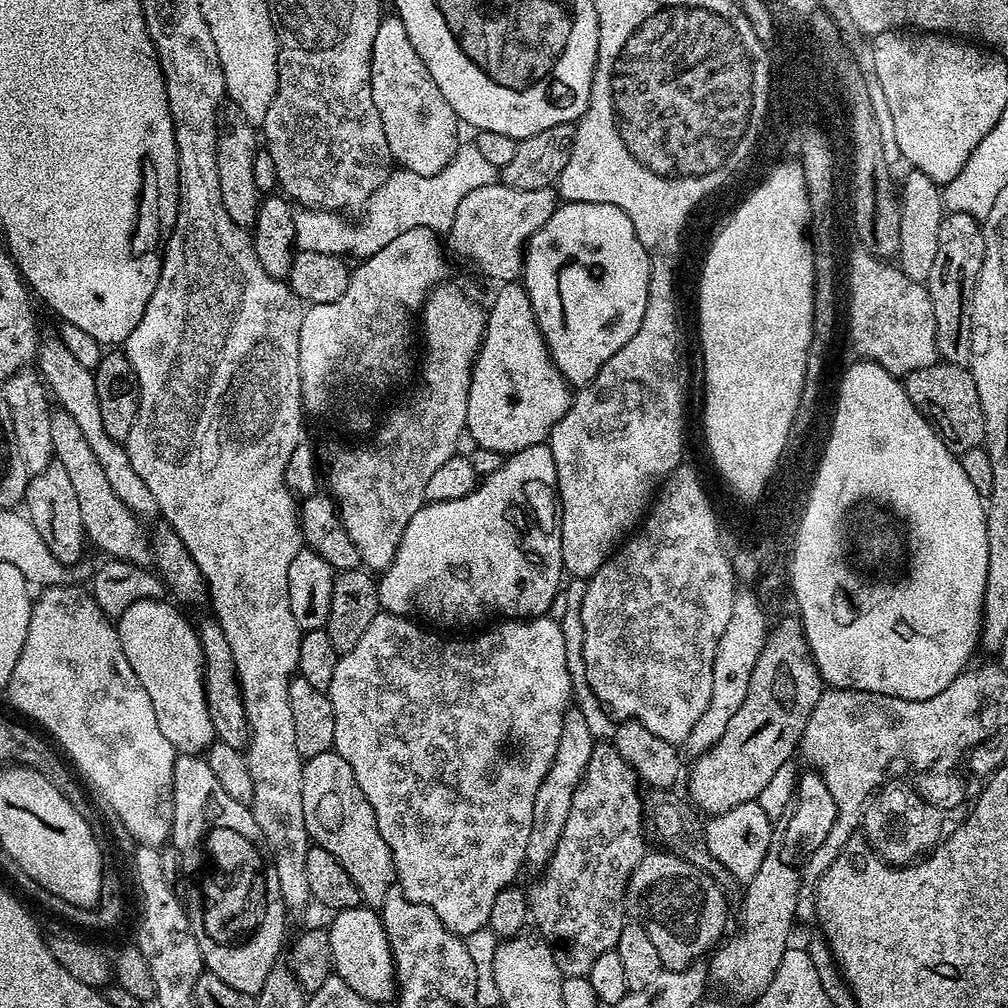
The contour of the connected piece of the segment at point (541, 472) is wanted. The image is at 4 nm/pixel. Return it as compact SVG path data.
M536 454L513 455L512 464L504 462L496 472L483 477L466 498L422 505L418 514L406 522L394 562L379 577L383 611L395 616L429 620L424 622L437 624L432 626L440 630L456 628L459 624L476 624L486 619L488 612L497 612L500 618L530 620L553 611L551 608L560 588L560 576L565 575L556 468L551 454L532 455Z

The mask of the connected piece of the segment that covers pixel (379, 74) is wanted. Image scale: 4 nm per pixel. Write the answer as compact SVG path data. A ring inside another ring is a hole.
M395 14L385 15L378 34L374 34L370 90L374 94L374 106L378 106L378 118L382 118L382 130L386 130L386 142L390 142L393 161L414 174L438 174L438 170L454 158L461 139L461 125L450 102L442 98L442 90L434 86L426 62L418 58L418 50L414 50L406 26L402 26L400 17Z

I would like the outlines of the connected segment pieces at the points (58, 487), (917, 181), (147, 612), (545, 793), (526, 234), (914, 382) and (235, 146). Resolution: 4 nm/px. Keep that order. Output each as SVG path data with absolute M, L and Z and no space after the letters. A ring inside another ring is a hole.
M53 462L44 472L35 473L28 481L28 489L24 492L22 504L23 507L28 507L27 519L31 520L38 534L42 534L44 545L50 550L50 554L54 554L57 565L76 564L83 558L86 537L82 526L82 510L78 510L78 497L74 495L74 486L62 465Z
M911 169L905 176L898 192L900 202L900 254L898 267L911 280L927 281L930 266L934 266L934 258L938 255L938 230L942 230L942 222L946 215L946 200L939 185L928 175Z
M139 600L134 606L126 606L126 610L115 621L116 633L122 642L122 654L126 654L126 662L130 662L130 670L134 670L134 678L142 682L147 696L154 706L154 714L158 718L158 727L166 742L176 748L177 753L194 756L207 753L216 740L214 722L210 722L210 710L206 706L204 693L204 651L200 634L195 623L191 624L174 605L163 600Z
M576 706L569 707L564 714L562 722L562 738L558 738L558 750L554 754L552 764L548 767L546 778L542 786L538 786L538 792L534 798L534 818L530 838L526 842L525 861L533 864L536 870L543 869L548 863L552 852L558 844L558 838L562 836L562 826L566 824L566 814L570 814L570 802L574 790L579 786L584 776L586 766L590 762L594 737L588 729L588 720L576 709Z
M502 182L478 186L458 202L452 227L446 233L446 244L453 257L472 260L484 276L495 282L516 282L524 271L524 249L528 239L542 226L558 207L558 196L552 188L542 190L513 190Z
M933 366L914 370L902 380L910 402L940 434L940 439L959 454L984 444L984 415L978 402L978 386L964 366ZM944 367L944 368L940 368Z
M228 102L223 105L222 108L222 131L219 133L218 139L216 141L216 157L218 158L218 186L222 186L222 206L226 206L226 214L230 214L230 219L239 227L251 229L256 222L256 215L260 209L260 201L262 199L262 194L258 190L258 185L254 183L254 158L256 157L258 151L258 145L256 145L256 140L258 144L258 128L257 125L250 122L250 118L246 118L246 114L242 114L242 110L238 110L238 106L234 103Z

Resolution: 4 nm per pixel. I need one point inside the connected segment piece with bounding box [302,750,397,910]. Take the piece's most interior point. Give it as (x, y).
(338, 818)

